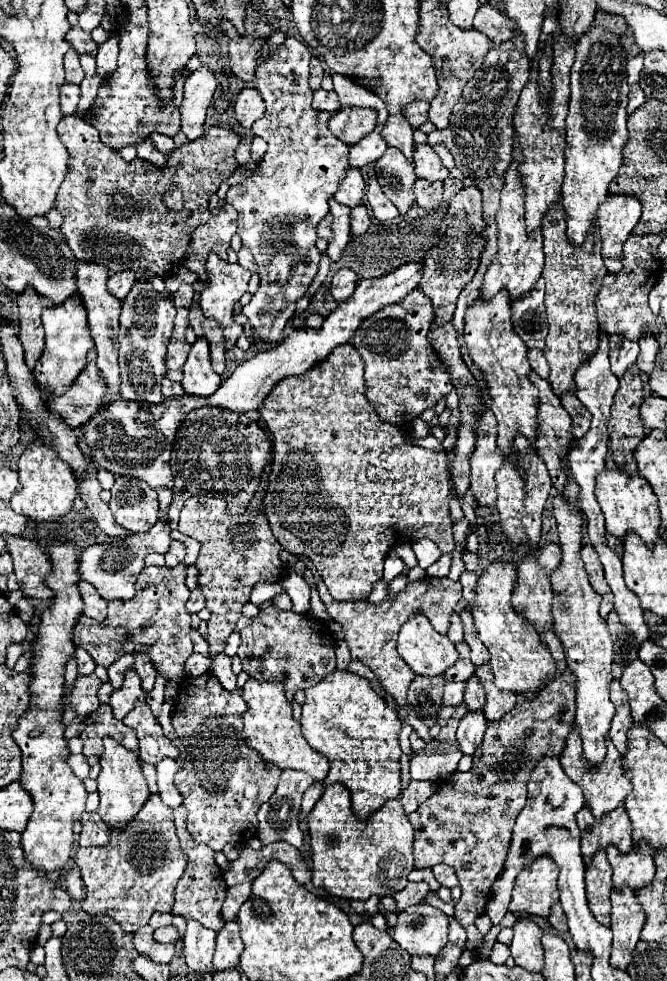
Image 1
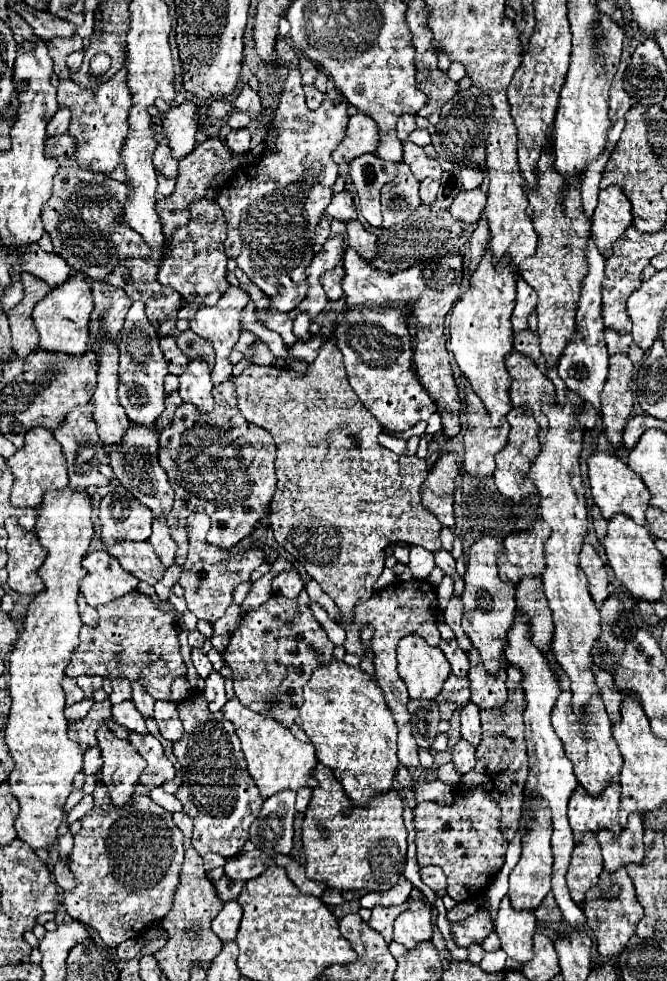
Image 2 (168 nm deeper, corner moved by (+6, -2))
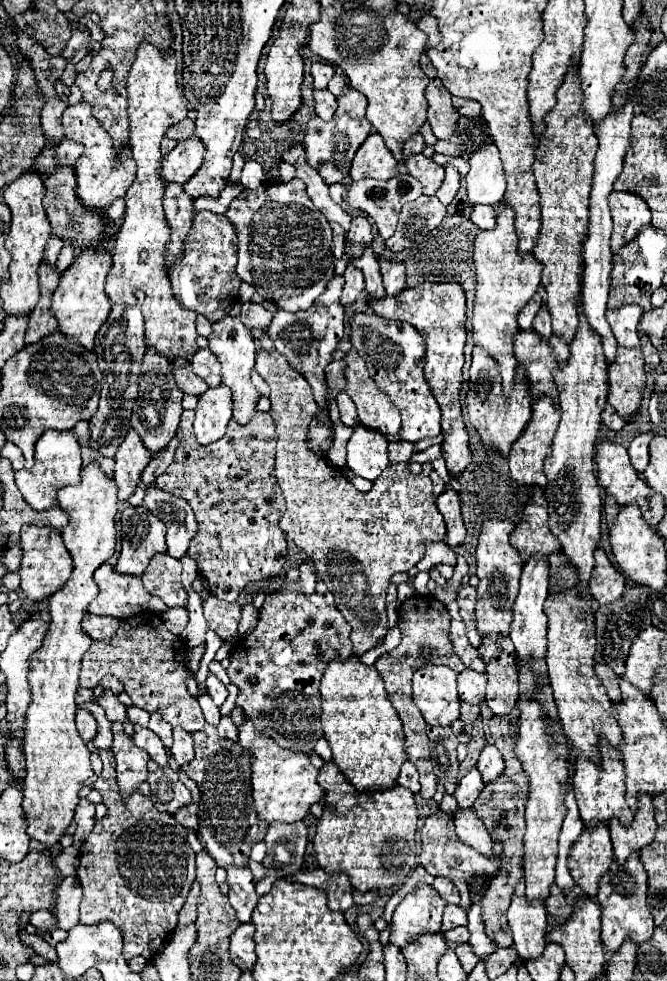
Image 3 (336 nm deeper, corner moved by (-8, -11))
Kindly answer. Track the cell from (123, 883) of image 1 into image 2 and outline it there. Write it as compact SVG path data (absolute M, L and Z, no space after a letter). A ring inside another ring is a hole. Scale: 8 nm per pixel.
M99 782L93 798L95 808L81 818L81 830L75 836L75 846L69 856L69 868L77 878L77 888L65 892L63 906L73 920L95 928L107 948L115 948L135 938L145 926L155 924L171 910L183 864L183 832L173 824L171 812L155 804L149 796L135 794L131 806L115 808L109 802L109 794L105 794L105 786Z

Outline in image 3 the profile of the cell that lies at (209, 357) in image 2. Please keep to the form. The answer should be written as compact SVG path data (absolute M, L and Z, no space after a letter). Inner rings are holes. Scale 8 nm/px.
M199 349L191 361L191 369L197 377L201 377L209 387L219 387L219 361L211 355L209 349Z

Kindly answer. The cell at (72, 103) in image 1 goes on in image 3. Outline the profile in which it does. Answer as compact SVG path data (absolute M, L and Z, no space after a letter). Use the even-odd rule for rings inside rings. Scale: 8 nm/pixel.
M65 139L61 145L57 145L55 153L57 153L57 159L59 159L59 167L75 165L75 161L83 155L83 145Z

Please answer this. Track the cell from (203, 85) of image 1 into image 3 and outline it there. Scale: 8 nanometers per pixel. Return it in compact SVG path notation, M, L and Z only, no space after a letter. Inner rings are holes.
M197 139L179 141L177 147L163 155L161 159L161 181L167 183L187 183L203 163L203 143Z

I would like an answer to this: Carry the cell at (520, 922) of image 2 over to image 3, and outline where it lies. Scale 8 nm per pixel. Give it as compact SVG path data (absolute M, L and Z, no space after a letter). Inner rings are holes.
M519 881L515 887L509 913L507 913L515 949L519 957L533 959L539 957L545 949L545 933L547 933L547 911L541 899L529 901L525 897L525 883Z

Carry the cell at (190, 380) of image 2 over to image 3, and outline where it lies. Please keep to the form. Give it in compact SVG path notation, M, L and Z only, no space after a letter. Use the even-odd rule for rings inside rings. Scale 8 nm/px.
M229 387L207 389L199 397L199 405L195 409L195 437L201 445L209 445L225 435L227 423L231 421L233 397Z

